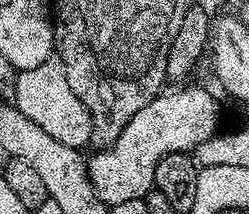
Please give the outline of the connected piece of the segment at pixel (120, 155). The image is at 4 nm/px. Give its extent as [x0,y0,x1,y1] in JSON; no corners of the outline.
[88,89,221,195]

